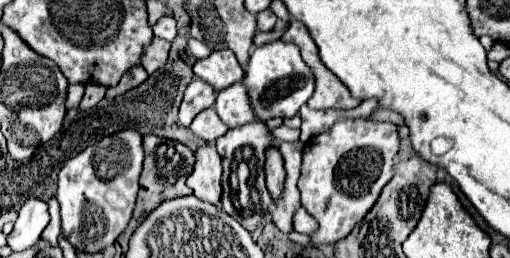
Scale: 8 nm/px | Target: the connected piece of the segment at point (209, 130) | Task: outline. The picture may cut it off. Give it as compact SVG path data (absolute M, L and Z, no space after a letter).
M213 108L199 112L189 128L193 134L203 138L205 142L215 142L219 136L223 136L229 130L227 124L221 122L221 118L217 116L217 112Z

